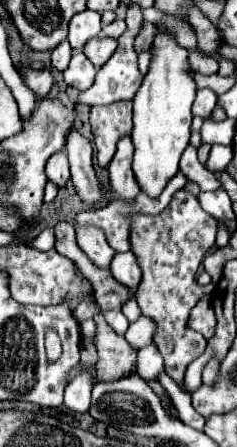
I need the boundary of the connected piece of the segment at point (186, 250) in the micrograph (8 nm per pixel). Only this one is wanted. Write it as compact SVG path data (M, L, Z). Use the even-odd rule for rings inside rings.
M179 189L159 215L133 215L129 231L131 251L137 255L139 267L143 271L135 299L141 313L157 321L153 343L159 347L165 359L165 373L183 389L187 365L201 357L207 345L203 335L187 329L187 317L199 299L215 291L216 285L212 282L206 286L197 285L195 275L205 253L215 243L217 221L213 215L203 211L195 195Z

